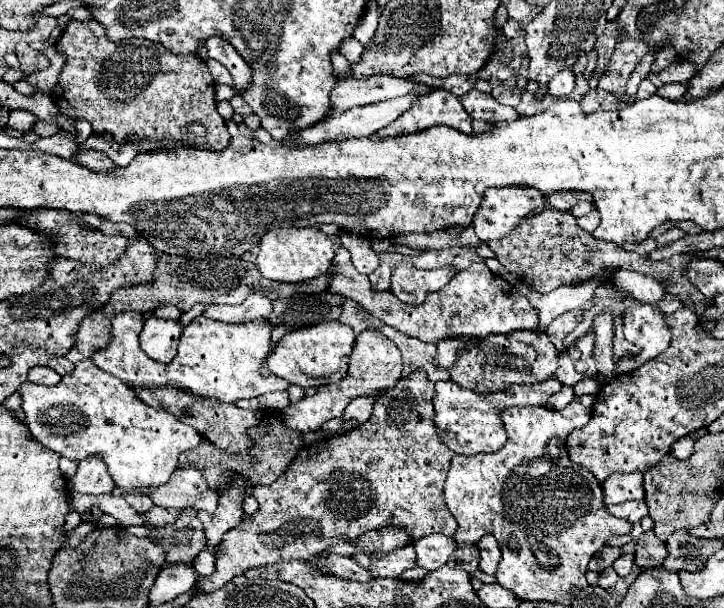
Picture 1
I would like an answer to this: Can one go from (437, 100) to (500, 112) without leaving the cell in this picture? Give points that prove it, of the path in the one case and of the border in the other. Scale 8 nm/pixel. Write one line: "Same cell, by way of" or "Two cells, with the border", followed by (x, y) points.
Two cells, with the border (459, 97), (460, 101), (462, 102), (462, 105), (464, 106), (464, 109), (468, 112), (468, 115), (470, 115), (470, 117), (473, 120)

